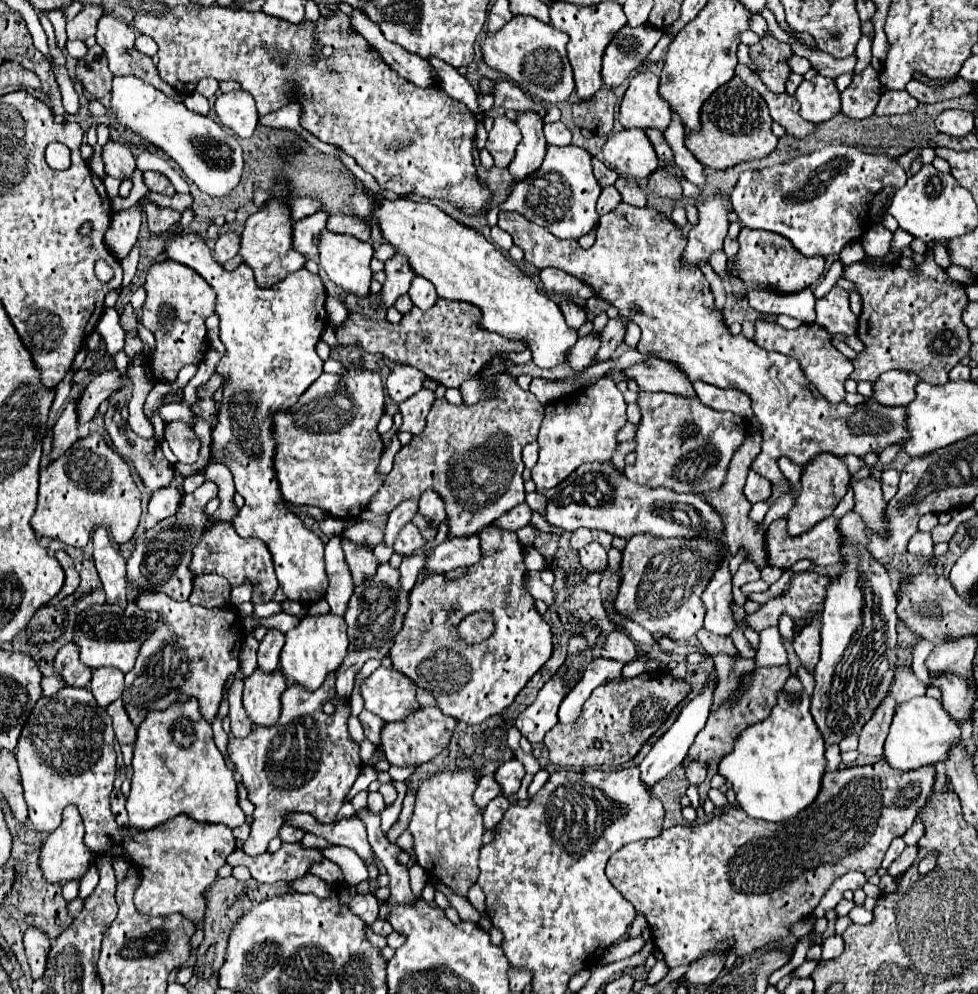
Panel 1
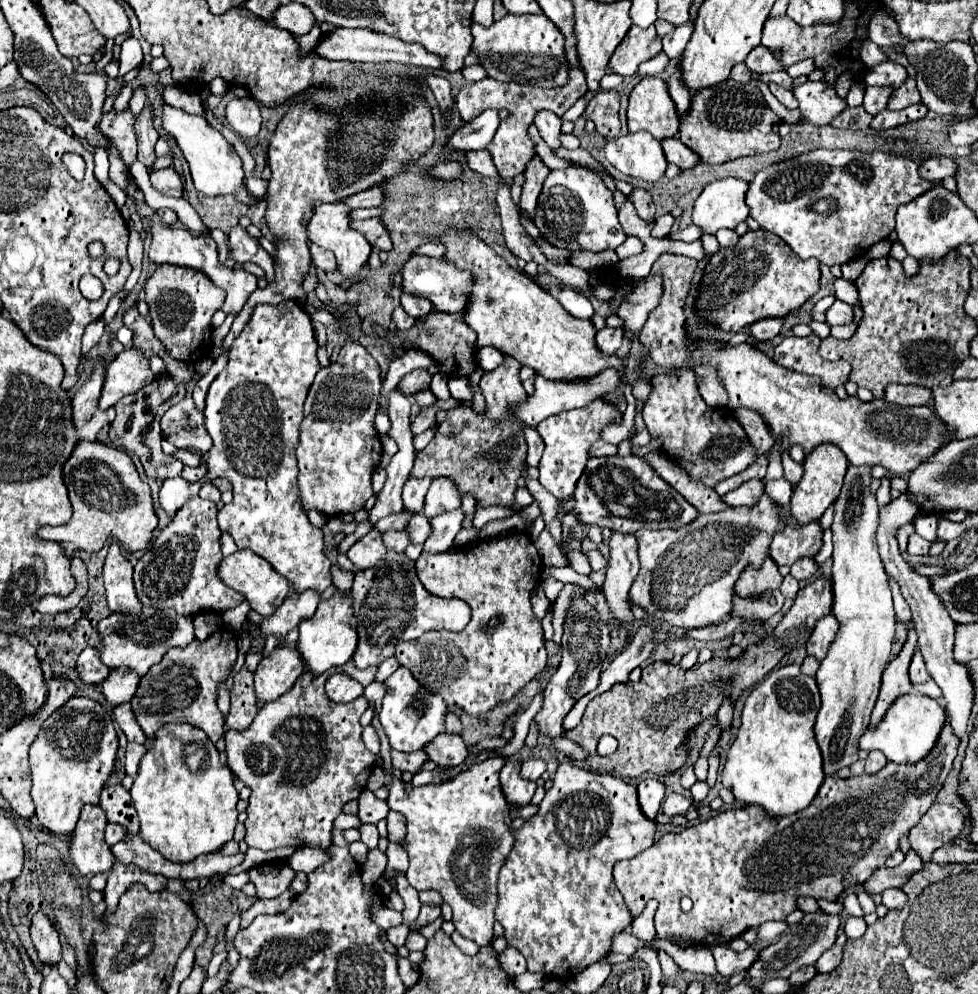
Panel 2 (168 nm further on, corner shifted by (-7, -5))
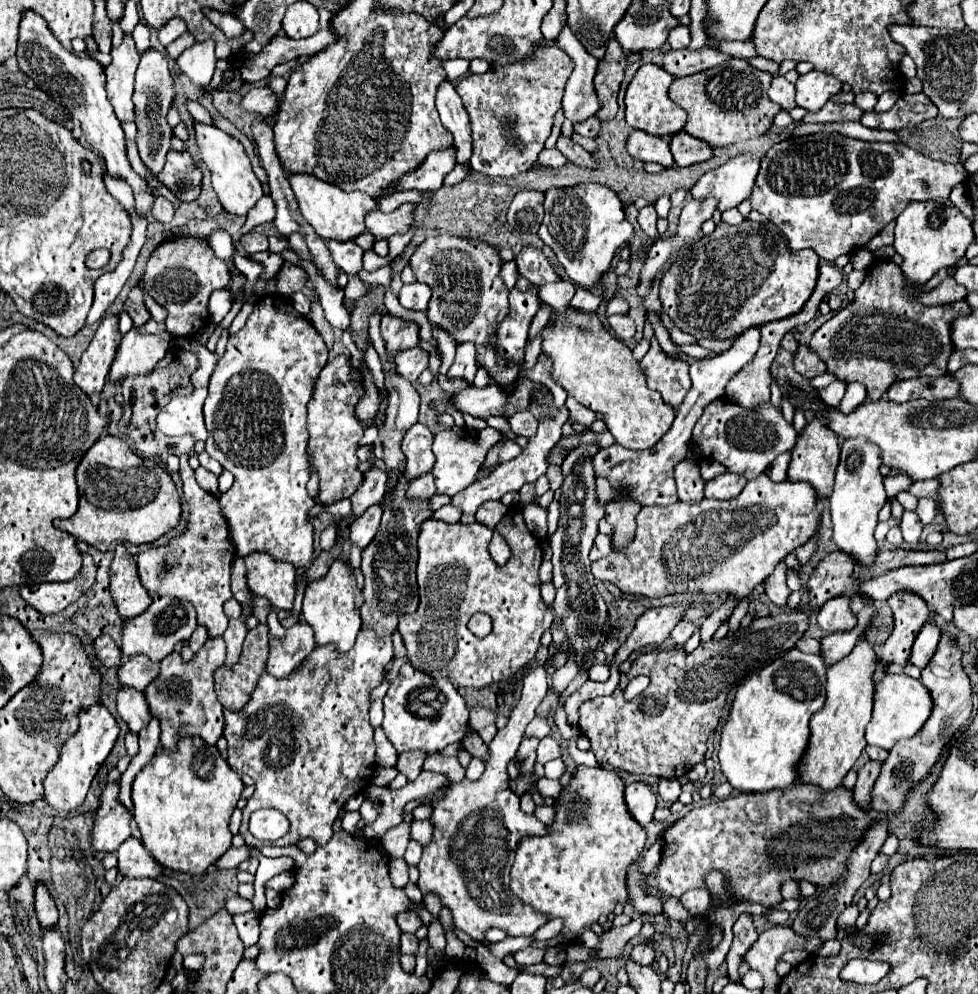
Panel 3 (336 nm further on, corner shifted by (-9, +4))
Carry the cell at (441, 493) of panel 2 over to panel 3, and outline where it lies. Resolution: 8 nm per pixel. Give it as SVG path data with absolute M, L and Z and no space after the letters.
M485 427L477 437L469 439L469 437L457 437L451 429L449 431L439 431L435 435L433 441L433 451L437 457L437 463L433 467L433 477L437 483L437 493L445 493L449 497L453 497L455 493L463 491L463 487L469 487L475 481L475 475L479 473L479 467L483 465L487 451L491 449L491 445L495 445L499 441L499 431Z

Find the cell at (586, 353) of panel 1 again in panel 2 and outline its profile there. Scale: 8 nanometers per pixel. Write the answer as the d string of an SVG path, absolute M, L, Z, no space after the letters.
M603 328L597 332L595 342L603 354L613 354L623 342L623 332L621 328Z

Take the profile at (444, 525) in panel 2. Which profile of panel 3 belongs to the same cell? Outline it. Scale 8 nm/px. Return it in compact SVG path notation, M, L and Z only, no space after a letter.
M535 389L535 393L531 393L531 403L529 403L527 411L533 413L533 417L537 419L539 427L537 427L535 437L531 437L527 441L523 453L519 457L511 459L511 461L501 463L487 479L483 479L479 483L471 483L471 487L467 487L461 493L457 493L451 499L451 505L463 509L463 513L475 513L481 503L485 503L489 499L501 499L509 491L519 491L525 483L535 483L537 477L541 477L547 471L547 467L549 467L547 465L547 457L549 457L551 449L557 445L557 441L561 439L561 427L569 419L569 411L567 411L565 405L563 407L555 407L551 391L541 391L541 389Z

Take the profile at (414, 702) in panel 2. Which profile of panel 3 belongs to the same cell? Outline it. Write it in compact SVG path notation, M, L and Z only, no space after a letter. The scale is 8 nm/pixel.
M405 663L383 699L383 729L397 753L425 751L429 755L463 739L469 721L465 699L449 679L435 679Z

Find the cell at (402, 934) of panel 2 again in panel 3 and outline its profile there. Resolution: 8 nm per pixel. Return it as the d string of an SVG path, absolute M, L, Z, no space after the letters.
M401 935L401 955L417 955L419 949L419 941L415 935Z

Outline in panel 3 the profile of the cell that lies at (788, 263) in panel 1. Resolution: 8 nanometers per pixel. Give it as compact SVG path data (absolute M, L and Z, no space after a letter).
M745 219L741 225L727 225L721 221L711 235L703 235L679 251L661 279L659 293L663 309L681 331L695 339L731 339L751 327L799 313L815 289L817 267L819 257L807 249L791 251L785 235L773 223L753 223Z

